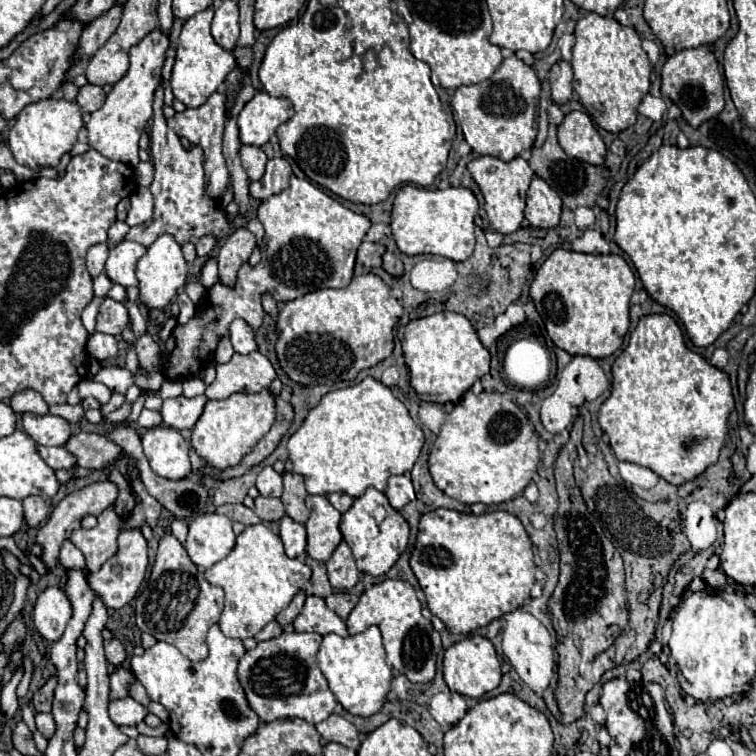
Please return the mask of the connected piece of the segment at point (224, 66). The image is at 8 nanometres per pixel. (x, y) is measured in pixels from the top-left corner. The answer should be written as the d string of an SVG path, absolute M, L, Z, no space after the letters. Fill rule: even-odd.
M213 7L187 19L179 35L175 65L171 73L171 89L175 99L179 99L185 107L191 107L191 109L201 107L207 101L207 97L215 93L219 85L225 81L225 77L229 75L229 69L235 69L237 65L233 53L217 45L215 39L211 37L211 31L209 31L211 19L213 19Z

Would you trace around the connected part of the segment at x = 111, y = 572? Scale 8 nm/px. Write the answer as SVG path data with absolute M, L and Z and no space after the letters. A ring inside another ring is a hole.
M121 531L119 551L109 561L105 561L105 565L97 573L89 573L87 581L93 593L99 595L107 607L121 609L137 595L141 581L145 577L145 569L147 569L147 541L143 539L141 531Z

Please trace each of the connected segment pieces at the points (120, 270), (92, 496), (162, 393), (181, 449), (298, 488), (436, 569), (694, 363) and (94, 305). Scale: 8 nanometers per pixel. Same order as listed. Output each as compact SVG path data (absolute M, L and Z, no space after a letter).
M121 241L119 245L111 247L105 273L113 283L119 283L123 287L137 287L139 281L135 277L135 265L139 257L145 255L145 247L133 241Z
M99 481L99 483L91 483L83 489L77 489L73 493L69 493L51 513L49 521L37 531L37 545L41 547L41 561L45 563L47 569L55 569L57 567L57 557L59 557L59 549L63 545L65 539L69 539L69 535L73 533L73 529L77 529L81 525L81 521L87 515L99 515L101 511L105 511L109 505L113 505L117 499L117 485L111 481Z
M165 379L160 391L151 391L149 395L157 395L161 399L165 400L167 398L177 397L182 394L182 382L173 381L169 379Z
M155 427L143 437L145 457L159 477L177 481L191 475L189 463L189 441L171 427Z
M283 473L283 485L285 489L283 489L281 501L285 505L285 511L293 521L303 525L309 519L309 509L305 507L307 491L305 491L303 477L297 473Z
M435 509L421 517L419 535L411 553L411 569L427 597L429 611L439 617L453 634L468 635L493 619L517 609L529 599L535 583L537 565L533 563L533 545L521 521L507 511L483 515L457 513L451 509Z
M647 315L647 317L641 317L639 319L639 325L635 327L635 331L631 333L631 339L629 339L629 345L623 349L623 353L615 359L613 363L613 383L611 383L611 395L609 399L601 405L599 409L599 425L601 429L607 433L609 437L609 445L613 449L613 453L617 455L619 461L629 461L629 463L637 463L641 467L647 467L651 469L653 473L657 473L659 477L663 477L665 481L673 483L673 485L681 485L685 481L691 481L695 479L697 475L701 475L709 465L717 463L719 459L719 451L725 443L725 435L727 435L727 419L729 419L729 413L733 409L735 401L733 401L733 393L731 393L731 383L729 383L729 377L725 371L709 365L701 355L693 353L691 349L685 347L685 341L683 341L683 333L679 329L679 325L675 323L673 317L669 315Z
M93 297L93 301L83 311L83 325L89 331L89 335L93 335L93 331L95 331L95 317L97 317L97 311L99 311L101 301L103 301L101 297Z

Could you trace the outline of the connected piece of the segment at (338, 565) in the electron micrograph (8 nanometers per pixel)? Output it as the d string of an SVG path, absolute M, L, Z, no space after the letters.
M345 541L339 543L331 559L327 561L327 575L329 575L329 583L337 591L349 591L359 581L361 573L357 571L355 557Z

